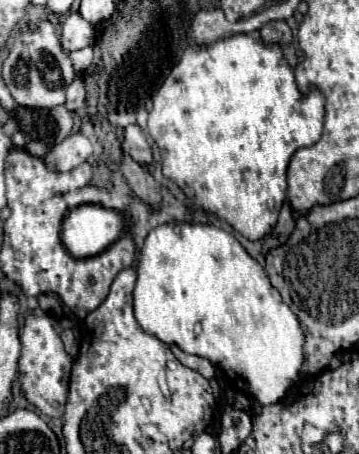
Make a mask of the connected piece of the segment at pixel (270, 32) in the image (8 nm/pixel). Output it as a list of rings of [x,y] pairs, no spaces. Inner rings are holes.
[[[284,20],[264,24],[260,28],[260,36],[262,36],[262,42],[268,42],[268,44],[278,42],[278,44],[282,44],[288,64],[296,66],[296,48],[294,48],[294,40],[292,40],[292,30]]]

